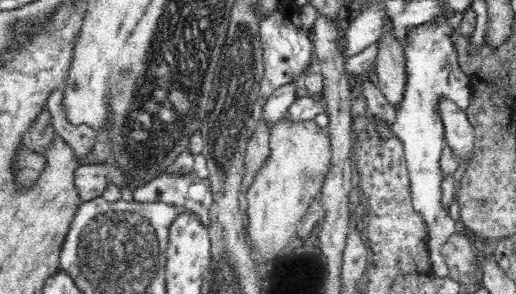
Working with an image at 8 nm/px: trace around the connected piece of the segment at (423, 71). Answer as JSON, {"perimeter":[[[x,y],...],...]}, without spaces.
{"perimeter":[[[445,21],[437,23],[429,23],[418,25],[417,27],[405,28],[409,40],[405,40],[404,54],[406,59],[406,85],[405,92],[401,102],[397,104],[395,110],[395,122],[393,122],[392,132],[403,143],[405,164],[409,175],[409,191],[411,191],[411,204],[417,214],[421,215],[421,219],[425,221],[426,230],[428,232],[428,249],[431,258],[431,268],[435,275],[439,277],[447,277],[449,269],[443,261],[441,255],[442,246],[446,240],[459,230],[459,222],[455,222],[449,216],[449,209],[442,207],[442,172],[439,159],[445,145],[444,125],[439,111],[439,100],[448,98],[452,100],[458,107],[465,110],[472,99],[470,95],[470,82],[460,69],[457,59],[457,49],[453,45],[453,35],[455,30],[451,29]]]}

